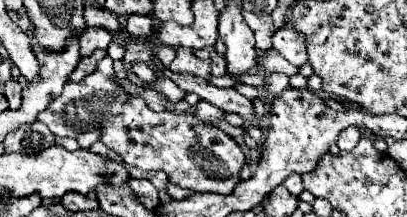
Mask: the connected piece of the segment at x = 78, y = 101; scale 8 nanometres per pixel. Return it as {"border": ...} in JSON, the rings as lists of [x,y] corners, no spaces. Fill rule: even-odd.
{"border":[[[104,57],[98,61],[98,71],[82,79],[80,83],[66,81],[60,97],[56,97],[40,115],[38,121],[48,125],[48,129],[56,137],[76,137],[80,133],[92,131],[92,127],[100,127],[102,121],[110,117],[120,105],[126,101],[126,91],[118,87],[114,81],[114,69],[112,69],[112,59]]]}

